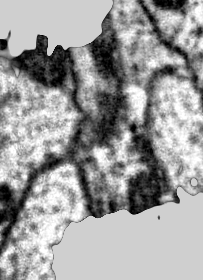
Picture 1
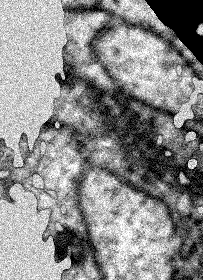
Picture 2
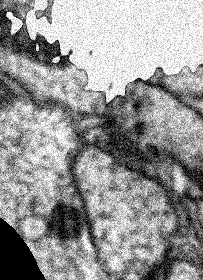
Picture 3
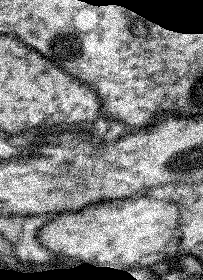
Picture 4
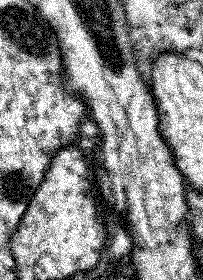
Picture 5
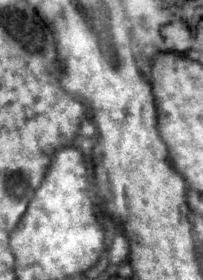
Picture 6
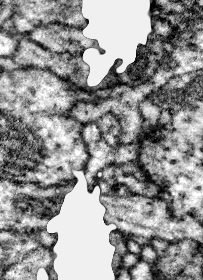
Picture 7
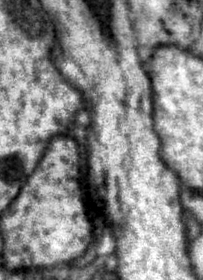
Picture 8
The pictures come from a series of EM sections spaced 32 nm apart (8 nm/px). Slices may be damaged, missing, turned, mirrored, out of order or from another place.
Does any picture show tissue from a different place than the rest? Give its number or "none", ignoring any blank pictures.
7

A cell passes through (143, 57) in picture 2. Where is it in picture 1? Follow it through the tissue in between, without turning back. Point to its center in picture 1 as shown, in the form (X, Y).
(180, 133)

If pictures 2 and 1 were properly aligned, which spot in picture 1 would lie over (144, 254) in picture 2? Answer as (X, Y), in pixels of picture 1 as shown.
(46, 260)

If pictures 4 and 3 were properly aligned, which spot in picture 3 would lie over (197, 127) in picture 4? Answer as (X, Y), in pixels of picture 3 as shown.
(18, 73)

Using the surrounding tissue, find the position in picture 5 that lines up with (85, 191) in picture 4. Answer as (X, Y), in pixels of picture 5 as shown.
(154, 149)

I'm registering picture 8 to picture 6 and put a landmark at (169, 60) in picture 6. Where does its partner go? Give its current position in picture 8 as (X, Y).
(170, 55)

